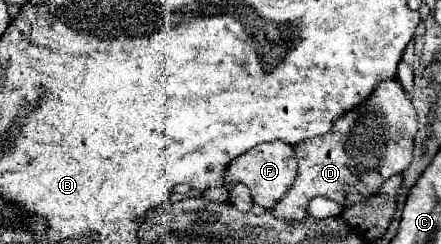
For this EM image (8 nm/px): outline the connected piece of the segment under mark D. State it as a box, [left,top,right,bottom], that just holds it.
[271,80,417,222]

